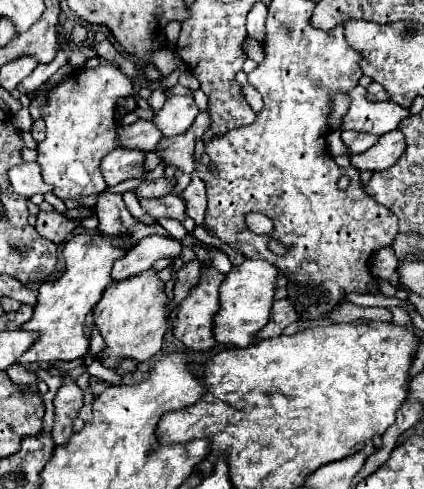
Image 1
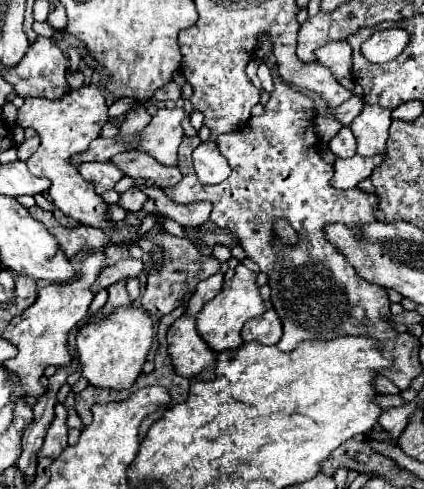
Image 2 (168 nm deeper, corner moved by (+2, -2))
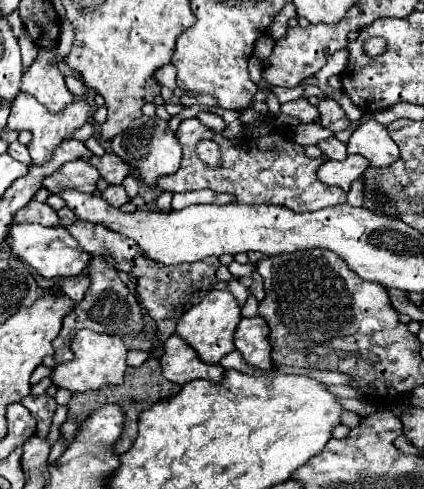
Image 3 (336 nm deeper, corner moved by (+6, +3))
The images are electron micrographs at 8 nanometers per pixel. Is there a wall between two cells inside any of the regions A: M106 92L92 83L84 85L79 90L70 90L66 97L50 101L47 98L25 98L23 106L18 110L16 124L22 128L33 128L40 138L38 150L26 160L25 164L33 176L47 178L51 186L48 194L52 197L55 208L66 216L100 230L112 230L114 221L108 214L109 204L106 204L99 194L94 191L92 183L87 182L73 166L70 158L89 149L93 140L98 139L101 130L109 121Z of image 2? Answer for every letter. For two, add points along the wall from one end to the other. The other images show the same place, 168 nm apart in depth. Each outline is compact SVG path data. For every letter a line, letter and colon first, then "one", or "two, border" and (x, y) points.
A: one

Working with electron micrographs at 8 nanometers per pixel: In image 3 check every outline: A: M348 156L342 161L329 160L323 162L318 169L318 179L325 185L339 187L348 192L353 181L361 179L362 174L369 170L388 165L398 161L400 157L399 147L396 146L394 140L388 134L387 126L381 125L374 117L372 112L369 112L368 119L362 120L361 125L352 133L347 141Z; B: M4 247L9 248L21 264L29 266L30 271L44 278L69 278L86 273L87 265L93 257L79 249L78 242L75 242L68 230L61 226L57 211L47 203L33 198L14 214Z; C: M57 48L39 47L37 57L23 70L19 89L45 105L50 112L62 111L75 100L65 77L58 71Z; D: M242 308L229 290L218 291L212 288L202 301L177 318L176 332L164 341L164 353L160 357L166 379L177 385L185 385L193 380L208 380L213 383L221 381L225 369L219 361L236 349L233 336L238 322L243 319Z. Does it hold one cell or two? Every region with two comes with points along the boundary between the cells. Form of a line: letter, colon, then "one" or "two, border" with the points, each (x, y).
A: two, border (349, 155), (359, 153), (365, 156), (369, 160), (371, 168)
B: two, border (12, 222), (37, 222), (47, 226), (60, 226)
C: one
D: two, border (176, 332), (203, 360), (208, 363), (218, 364)

